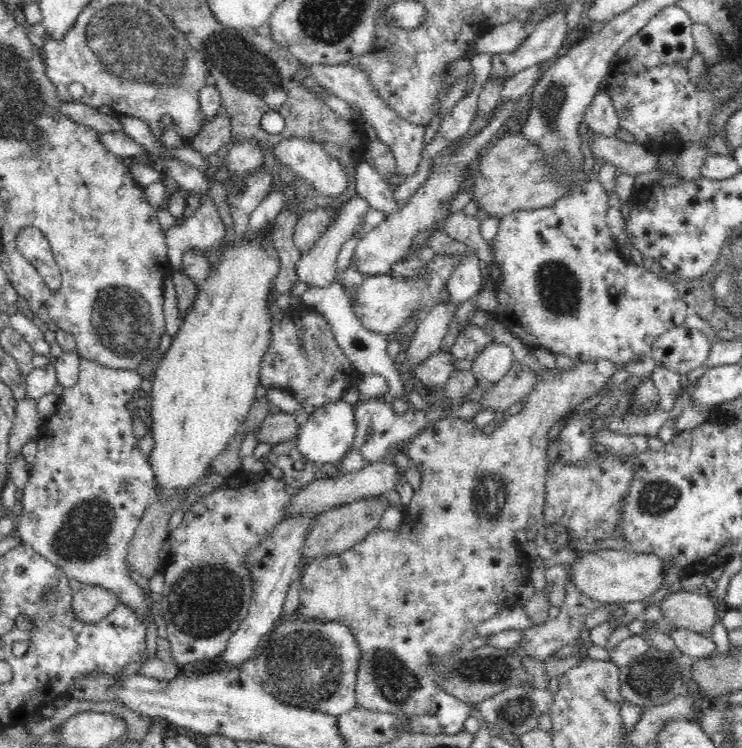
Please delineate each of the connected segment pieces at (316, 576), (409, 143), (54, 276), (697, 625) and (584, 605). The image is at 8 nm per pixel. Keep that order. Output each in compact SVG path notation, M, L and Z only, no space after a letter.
M605 358L580 363L575 362L570 372L565 372L557 367L544 370L544 374L537 376L537 382L533 390L527 395L527 403L524 408L515 415L510 415L500 425L496 426L496 432L484 434L481 428L474 425L474 421L468 421L462 417L448 416L428 424L419 435L416 435L407 443L405 452L410 462L420 471L422 482L418 490L415 490L412 500L404 507L402 523L396 531L384 530L378 526L362 542L351 546L340 554L329 554L316 557L306 564L302 576L302 588L299 589L299 604L295 609L297 618L309 618L312 622L342 623L349 628L358 641L360 649L360 662L357 668L357 681L355 684L355 699L360 707L383 713L405 715L412 718L418 714L424 714L434 695L439 690L436 685L436 671L432 669L432 660L438 656L452 656L456 650L466 646L472 638L478 637L478 626L486 620L490 620L501 610L512 608L519 604L518 588L498 588L504 584L514 584L512 580L522 578L522 572L518 574L518 564L524 562L519 545L516 544L514 535L517 530L534 528L534 525L542 520L543 508L546 500L545 482L548 472L548 432L550 427L570 410L582 404L586 398L598 394L608 384L608 380L616 372L616 363Z
M301 63L307 76L312 76L318 82L318 87L329 91L333 96L346 101L353 109L359 110L361 120L370 123L377 132L377 138L391 150L396 159L395 174L401 176L401 180L408 180L416 174L422 162L422 148L424 148L425 125L416 125L404 120L397 115L384 101L375 88L371 85L369 74L359 66L349 63L342 65L310 65Z
M34 227L21 228L14 238L14 243L20 255L36 268L50 290L55 291L61 287L60 269L51 251L49 240L42 231Z
M705 590L672 592L658 607L663 613L663 622L671 627L688 629L695 633L712 631L716 619L722 614L716 610L712 595Z
M571 578L562 582L566 586L566 598L559 608L559 614L555 619L548 620L541 625L532 625L526 630L522 630L522 642L520 646L523 646L526 650L526 654L540 662L544 662L550 658L550 655L558 656L566 653L566 650L570 647L571 643L576 643L579 640L579 632L582 632L582 626L586 622L586 618L598 610L598 608L604 608L604 605L598 601L589 599L586 595L583 595L576 586L571 582Z

